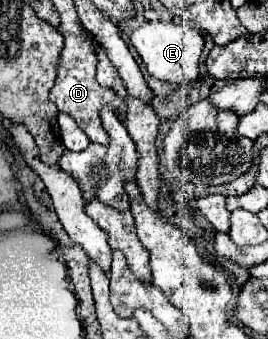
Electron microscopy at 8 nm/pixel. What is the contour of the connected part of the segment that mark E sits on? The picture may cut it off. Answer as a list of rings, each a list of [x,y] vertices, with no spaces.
[[[144,21],[140,27],[130,31],[130,41],[152,77],[170,83],[186,83],[198,77],[198,59],[204,47],[204,39],[192,25],[176,25],[172,21]]]

